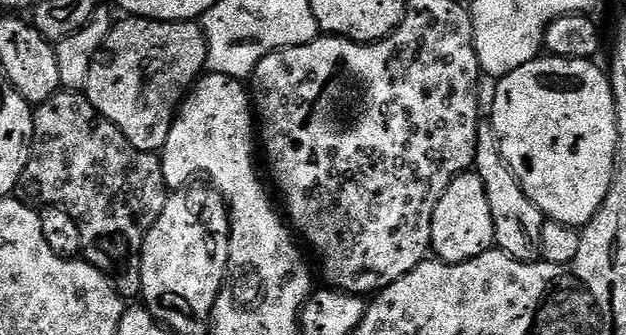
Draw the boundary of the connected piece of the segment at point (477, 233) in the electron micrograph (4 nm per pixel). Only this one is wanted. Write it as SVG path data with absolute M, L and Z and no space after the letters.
M474 170L463 172L445 189L441 201L437 201L437 209L431 222L431 251L444 263L464 263L473 257L481 257L481 253L495 247L495 230L493 229L493 213L489 213L489 200L485 198L485 185L481 185L481 177Z

